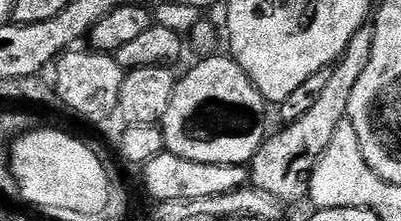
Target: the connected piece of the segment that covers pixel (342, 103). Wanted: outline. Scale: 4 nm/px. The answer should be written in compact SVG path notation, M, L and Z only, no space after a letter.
M368 23L360 27L357 35L347 44L343 56L335 62L332 75L326 88L322 90L317 103L296 121L284 124L280 133L272 132L264 141L257 155L249 163L249 181L254 188L273 195L279 202L299 201L311 191L311 172L321 155L333 143L333 135L337 135L337 127L347 120L349 98L353 96L353 87L357 87L357 79L369 67L369 55L373 55L374 24Z

